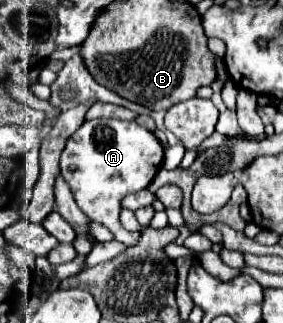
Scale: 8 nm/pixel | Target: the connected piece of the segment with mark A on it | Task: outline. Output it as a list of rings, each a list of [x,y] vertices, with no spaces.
[[[96,118],[86,120],[78,132],[74,132],[66,148],[60,156],[60,170],[64,180],[70,184],[70,190],[76,198],[78,208],[99,224],[104,224],[116,242],[126,246],[134,246],[140,237],[140,232],[124,230],[118,214],[120,214],[120,200],[126,194],[144,190],[160,170],[164,160],[164,148],[158,138],[138,126],[136,122],[124,122],[116,118]]]

